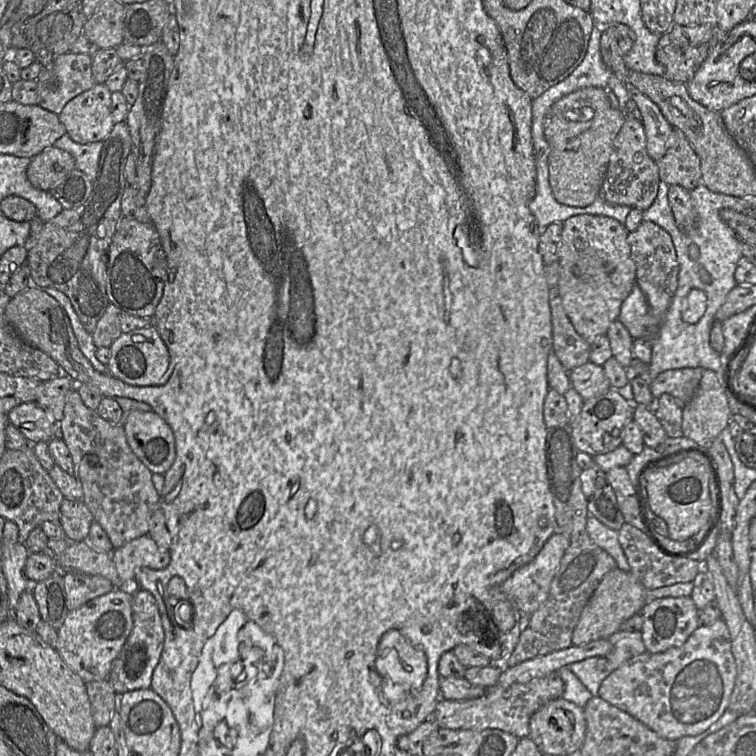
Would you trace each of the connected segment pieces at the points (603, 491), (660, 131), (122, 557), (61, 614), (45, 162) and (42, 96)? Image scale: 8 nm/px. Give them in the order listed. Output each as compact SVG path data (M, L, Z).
M599 467L586 468L581 471L580 480L587 501L588 515L618 531L625 523L625 519L616 494L606 479L606 472Z
M631 90L631 99L636 103L638 117L644 126L647 153L654 161L658 161L666 152L666 143L674 128L647 96Z
M145 534L113 550L111 559L122 582L131 586L135 585L137 568L163 569L170 561L170 553Z
M55 572L46 580L31 586L41 620L57 630L70 612L66 605L63 577L64 573Z
M54 146L31 158L26 170L29 182L37 189L50 191L75 168L75 159Z
M70 51L56 56L51 65L43 68L37 82L37 105L58 115L71 99L97 84L92 73L92 57Z

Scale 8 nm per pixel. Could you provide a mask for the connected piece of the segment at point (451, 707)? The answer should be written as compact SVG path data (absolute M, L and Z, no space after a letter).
M557 672L534 678L525 683L515 683L508 688L495 688L485 695L468 700L441 699L431 717L439 728L457 730L499 729L519 739L528 737L532 715L548 702L562 698L564 682Z

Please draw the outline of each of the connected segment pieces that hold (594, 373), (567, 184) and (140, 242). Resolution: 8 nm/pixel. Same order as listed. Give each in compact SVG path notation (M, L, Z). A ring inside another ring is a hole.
M590 361L569 371L571 387L584 401L608 391L611 386L602 366Z
M582 88L551 106L544 118L544 134L550 145L549 183L559 203L584 208L601 195L613 143L626 119L625 112L610 105L606 88Z
M122 217L112 237L105 274L110 304L134 316L153 317L169 280L169 265L161 238L151 223Z

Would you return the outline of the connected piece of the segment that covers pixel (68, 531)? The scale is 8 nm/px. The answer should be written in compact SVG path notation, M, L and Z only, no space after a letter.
M64 499L60 506L59 522L69 542L86 540L94 518L82 500Z

